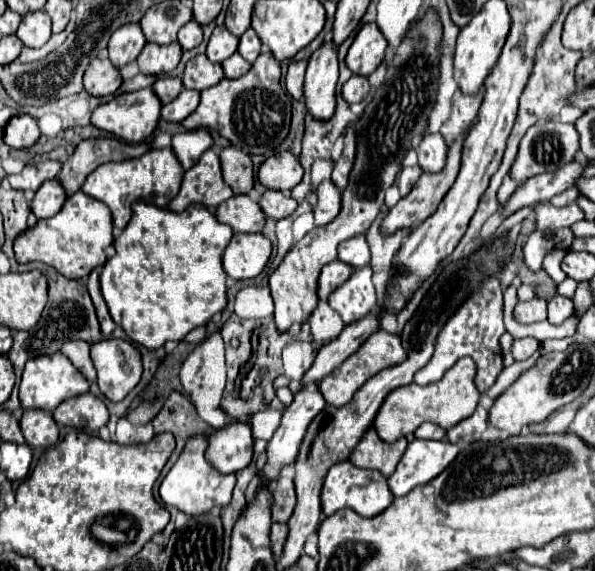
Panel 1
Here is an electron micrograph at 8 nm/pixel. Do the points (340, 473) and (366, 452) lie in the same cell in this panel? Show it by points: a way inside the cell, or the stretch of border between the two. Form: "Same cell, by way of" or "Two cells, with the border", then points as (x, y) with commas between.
Two cells, with the border (349, 461), (351, 461), (355, 466), (364, 469), (378, 470), (379, 472), (381, 472), (381, 474), (383, 474), (383, 476), (386, 476), (388, 479)

